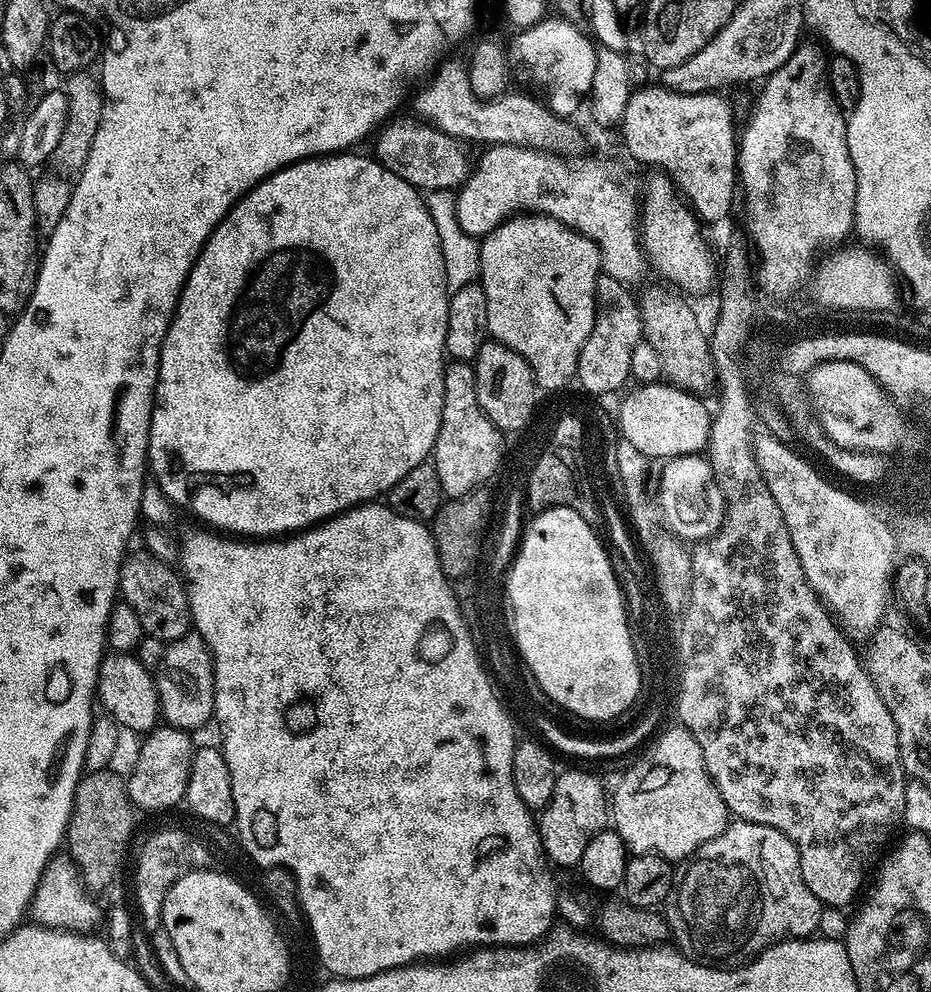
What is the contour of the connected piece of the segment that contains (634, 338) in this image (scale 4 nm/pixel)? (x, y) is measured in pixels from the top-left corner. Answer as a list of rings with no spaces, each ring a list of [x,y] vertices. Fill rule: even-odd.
[[[603,274],[596,277],[596,317],[590,338],[586,338],[586,346],[582,346],[576,367],[578,384],[596,396],[616,392],[627,382],[628,375],[632,372],[636,347],[642,344],[640,306],[637,297],[632,297],[632,290],[618,278]]]

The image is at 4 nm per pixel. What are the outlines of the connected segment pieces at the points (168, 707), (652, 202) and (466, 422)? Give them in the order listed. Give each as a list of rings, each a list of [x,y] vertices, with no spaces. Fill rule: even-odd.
[[[195,630],[189,631],[180,640],[171,641],[165,647],[164,660],[161,661],[154,679],[163,719],[171,727],[193,730],[192,728],[200,728],[207,720],[213,719],[216,691],[212,677],[212,654]]]
[[[652,175],[656,176],[650,177],[644,188],[644,204],[642,200],[642,247],[647,263],[651,267],[653,264],[669,280],[669,285],[677,284],[672,286],[681,293],[704,292],[711,284],[713,287],[718,264],[712,261],[712,252],[700,233],[701,221],[667,176]]]
[[[467,360],[445,363],[442,422],[431,454],[444,495],[447,496],[449,492],[464,492],[464,488],[476,484],[480,476],[488,476],[488,472],[496,468],[496,456],[500,456],[500,451],[506,446],[504,439],[505,433],[496,428],[494,422],[490,422],[490,418],[486,418],[486,414],[478,406],[475,367]]]

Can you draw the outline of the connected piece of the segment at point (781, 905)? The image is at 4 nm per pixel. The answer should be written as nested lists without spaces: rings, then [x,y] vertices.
[[[739,818],[733,819],[725,832],[718,834],[718,838],[714,838],[710,842],[703,844],[690,857],[687,863],[683,865],[683,868],[684,873],[681,876],[679,873],[672,881],[672,892],[668,895],[662,912],[668,921],[668,930],[671,939],[673,941],[676,939],[674,941],[675,947],[683,952],[688,959],[695,960],[698,964],[707,964],[709,966],[743,966],[749,960],[755,960],[764,949],[771,948],[772,945],[778,944],[782,940],[811,937],[822,923],[820,919],[820,910],[822,907],[820,900],[814,898],[814,894],[810,894],[810,886],[806,886],[806,882],[802,882],[800,855],[796,849],[796,844],[790,842],[790,838],[786,834],[782,834],[770,826],[762,826],[761,824],[755,824],[749,820]]]

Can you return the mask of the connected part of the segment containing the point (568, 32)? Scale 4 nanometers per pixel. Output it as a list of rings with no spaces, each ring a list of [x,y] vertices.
[[[541,22],[515,34],[517,36],[513,38],[512,45],[506,48],[515,79],[517,76],[522,83],[529,84],[533,88],[529,89],[542,97],[542,103],[555,116],[575,117],[575,112],[579,110],[580,103],[585,103],[594,82],[595,45],[564,22],[552,25]]]

